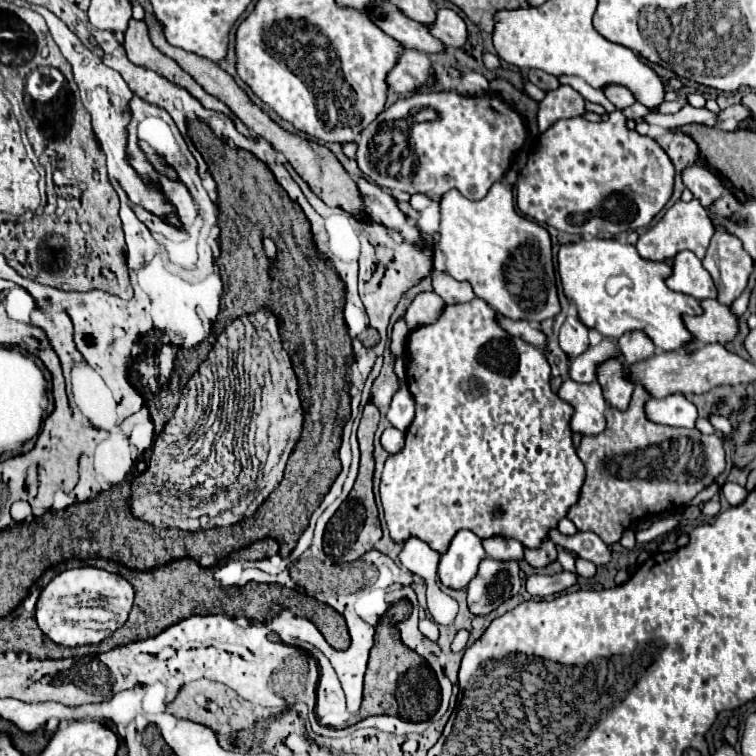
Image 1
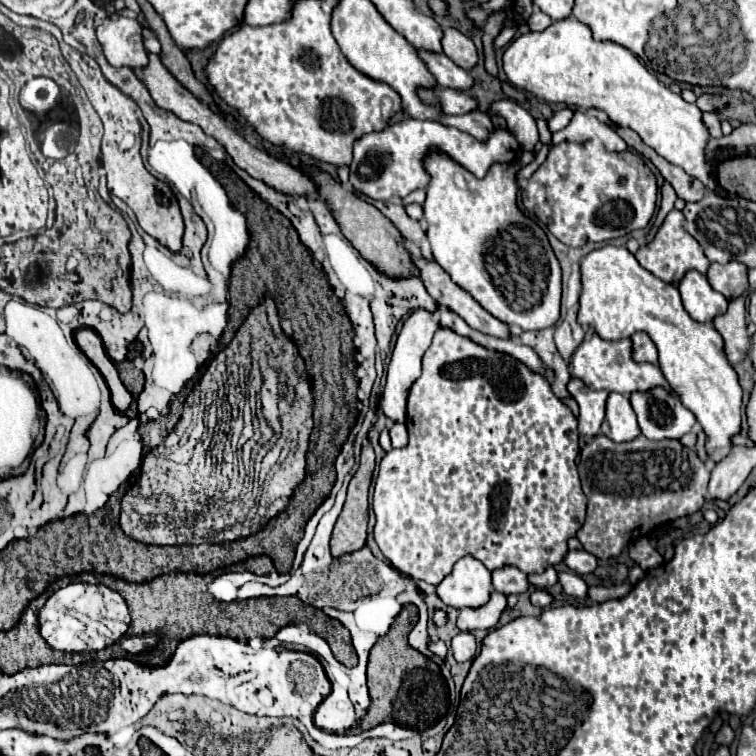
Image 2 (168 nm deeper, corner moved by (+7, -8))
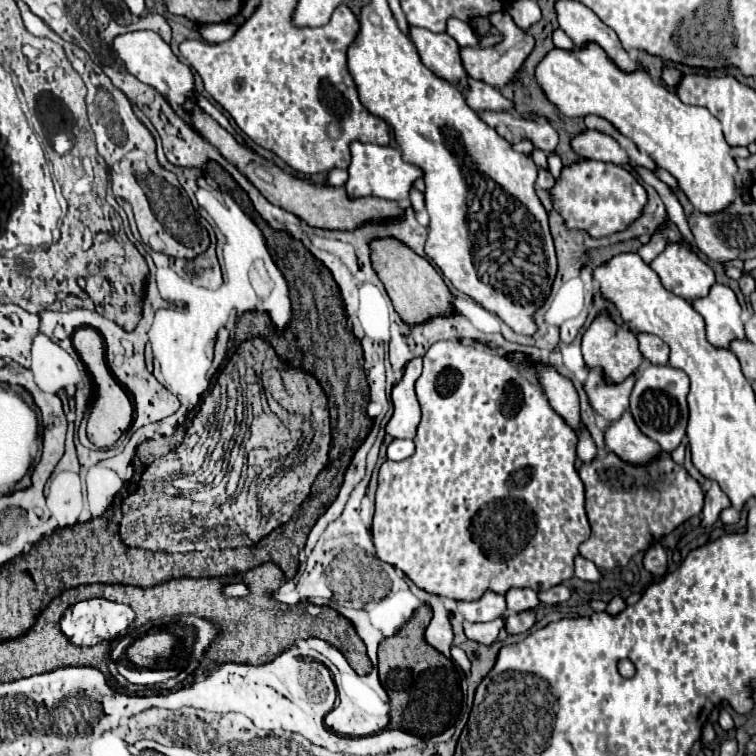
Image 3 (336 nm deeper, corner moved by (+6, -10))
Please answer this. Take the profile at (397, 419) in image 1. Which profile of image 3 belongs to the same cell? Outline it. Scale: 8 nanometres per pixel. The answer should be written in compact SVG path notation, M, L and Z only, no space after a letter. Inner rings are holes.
M393 440L387 448L387 456L389 456L389 460L399 462L399 460L409 458L413 454L413 450L415 450L413 440Z

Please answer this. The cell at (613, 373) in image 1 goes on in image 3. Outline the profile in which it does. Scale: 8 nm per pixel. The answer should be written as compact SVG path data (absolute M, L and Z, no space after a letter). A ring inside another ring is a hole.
M629 412L623 414L619 422L607 426L605 444L613 454L629 462L631 466L647 466L649 462L655 462L663 456L661 446L637 428Z

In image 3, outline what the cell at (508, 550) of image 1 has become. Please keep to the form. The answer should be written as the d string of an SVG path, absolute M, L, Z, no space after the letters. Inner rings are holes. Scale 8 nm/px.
M509 590L505 594L509 612L525 612L535 610L539 606L539 598L533 590Z

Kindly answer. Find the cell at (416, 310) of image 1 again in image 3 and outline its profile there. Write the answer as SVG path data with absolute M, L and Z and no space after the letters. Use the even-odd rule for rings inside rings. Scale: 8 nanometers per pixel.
M413 358L407 364L405 376L393 388L393 404L395 412L389 420L385 431L391 438L415 438L417 426L421 422L421 406L415 394L415 382L421 376L421 358Z

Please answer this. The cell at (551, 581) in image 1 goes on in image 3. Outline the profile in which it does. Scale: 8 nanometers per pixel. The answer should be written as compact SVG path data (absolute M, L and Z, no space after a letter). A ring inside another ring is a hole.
M523 612L523 614L509 614L505 620L505 630L507 634L521 634L527 632L535 624L535 612Z

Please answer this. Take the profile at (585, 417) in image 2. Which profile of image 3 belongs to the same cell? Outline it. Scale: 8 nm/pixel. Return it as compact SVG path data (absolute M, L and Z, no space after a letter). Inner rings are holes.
M593 368L585 382L587 398L597 416L607 420L609 424L619 420L629 410L629 394L635 386L637 374L631 374L621 384L607 384L603 382L603 370Z

